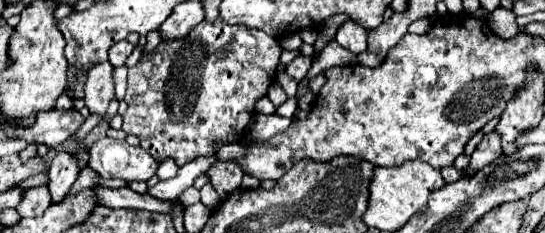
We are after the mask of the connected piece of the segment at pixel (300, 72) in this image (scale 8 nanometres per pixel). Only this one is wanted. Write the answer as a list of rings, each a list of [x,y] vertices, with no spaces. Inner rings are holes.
[[[298,55],[290,65],[286,65],[286,73],[288,73],[290,77],[294,77],[296,81],[302,81],[302,79],[306,77],[310,65],[312,65],[312,57]]]

